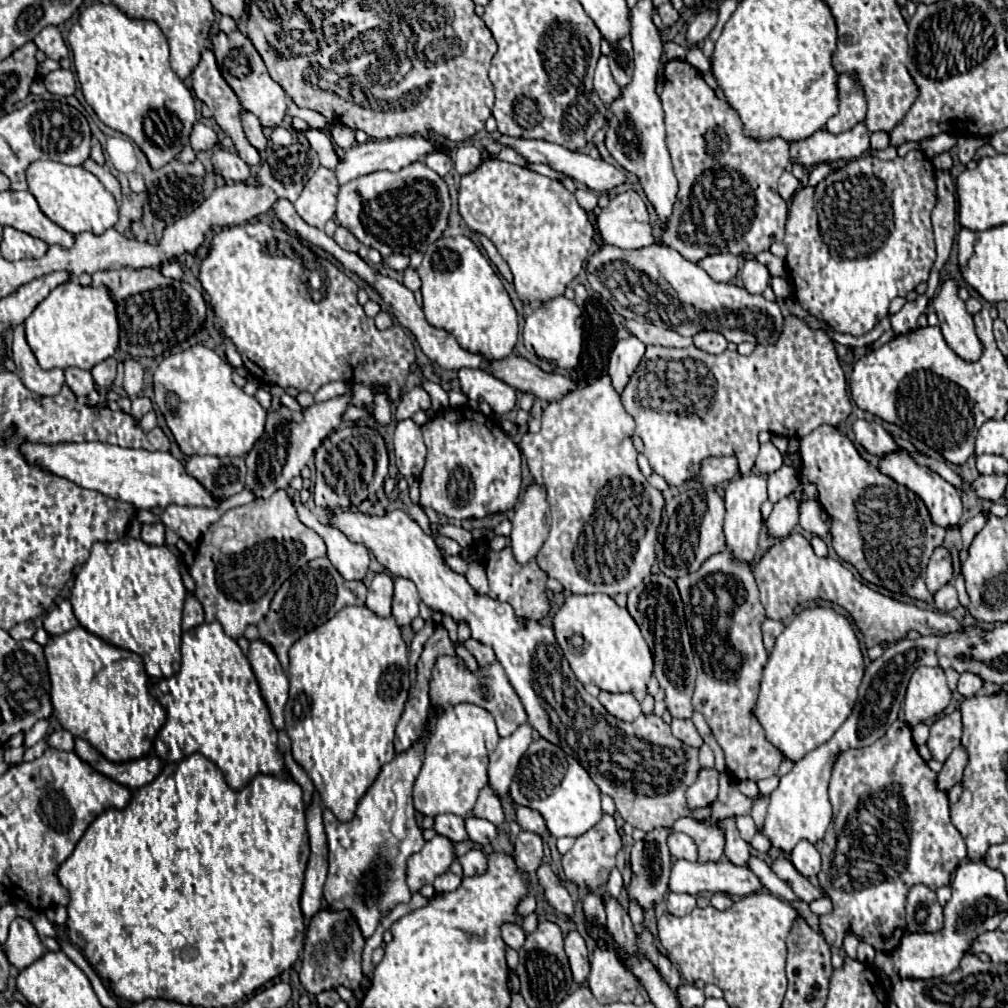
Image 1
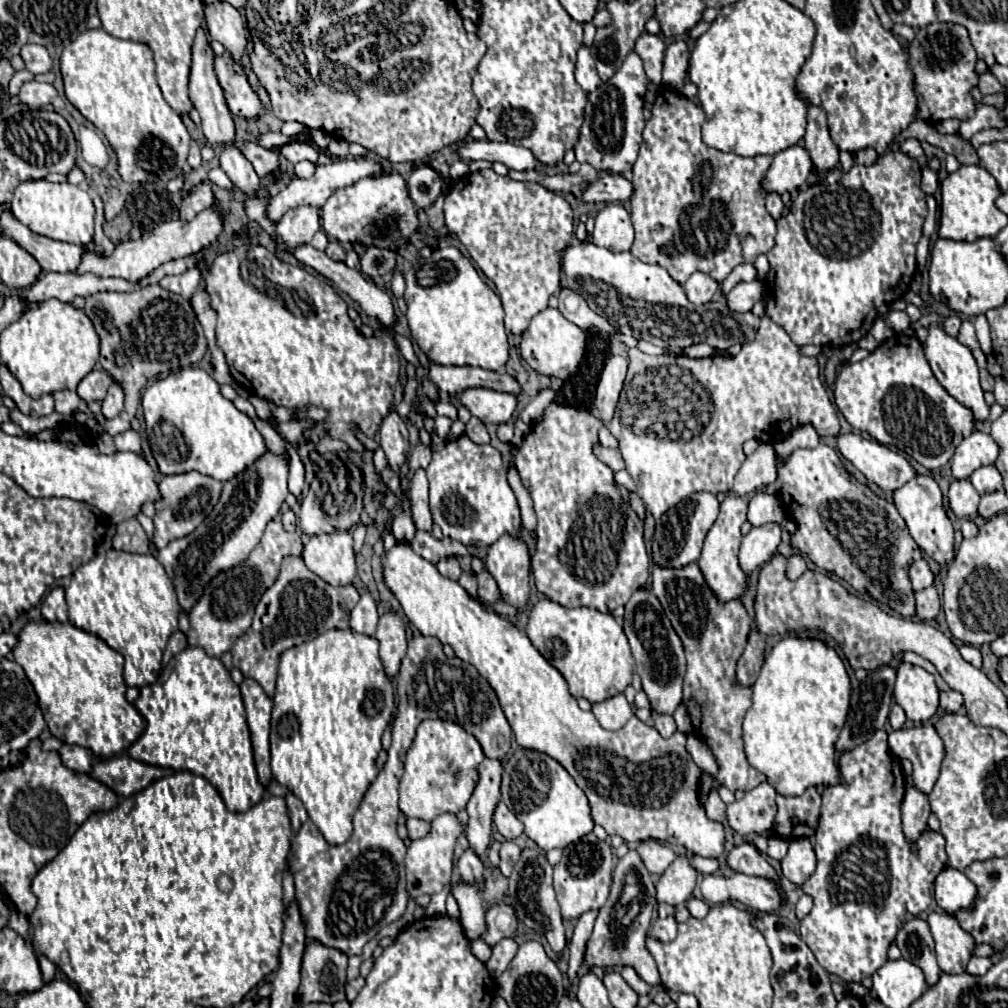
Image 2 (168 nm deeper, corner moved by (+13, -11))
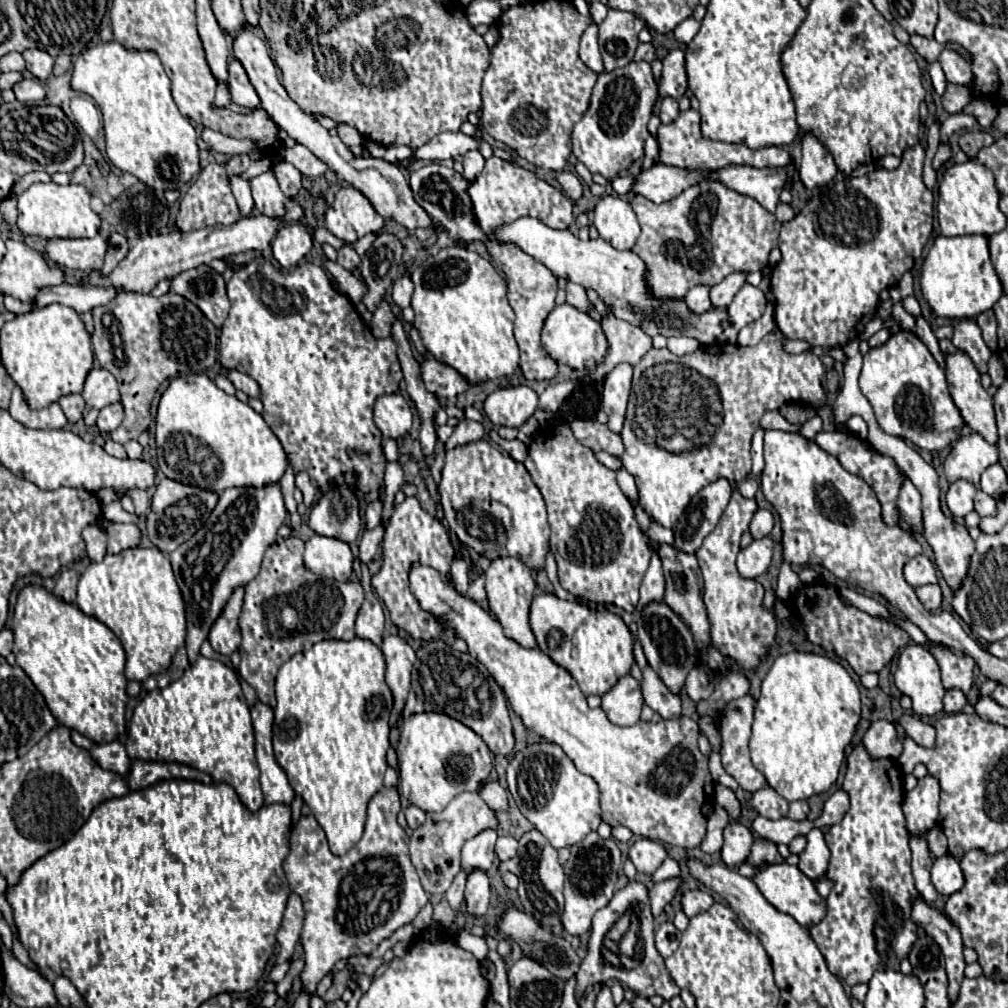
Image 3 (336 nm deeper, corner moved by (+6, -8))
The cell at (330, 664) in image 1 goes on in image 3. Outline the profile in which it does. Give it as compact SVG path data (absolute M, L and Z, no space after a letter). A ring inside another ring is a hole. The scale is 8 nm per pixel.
M357 637L353 641L335 641L335 639L321 641L315 647L311 647L309 651L293 655L287 663L283 663L279 667L277 681L275 681L275 693L277 693L277 705L273 709L275 711L275 723L273 723L275 759L283 767L283 771L287 773L293 791L303 797L303 801L307 803L307 807L315 815L317 823L323 827L331 853L333 855L343 855L351 847L355 847L355 843L361 839L363 827L365 827L365 819L367 819L367 803L377 791L383 789L383 775L385 775L385 769L387 769L385 753L389 749L389 715L391 715L391 707L393 707L393 695L391 695L391 689L385 683L385 659L383 659L383 653L371 641L357 639Z

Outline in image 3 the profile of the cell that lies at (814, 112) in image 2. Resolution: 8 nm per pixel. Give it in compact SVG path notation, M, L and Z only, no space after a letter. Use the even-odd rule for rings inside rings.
M803 137L803 157L799 163L799 179L807 189L817 189L827 185L837 175L835 161L831 153L813 137Z

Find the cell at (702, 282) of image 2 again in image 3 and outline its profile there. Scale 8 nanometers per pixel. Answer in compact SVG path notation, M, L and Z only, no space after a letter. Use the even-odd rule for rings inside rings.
M703 285L693 287L693 289L687 293L685 303L687 303L687 307L689 307L689 311L691 311L691 313L701 315L701 313L709 311L709 309L711 309L711 301L709 301L709 287L703 287Z

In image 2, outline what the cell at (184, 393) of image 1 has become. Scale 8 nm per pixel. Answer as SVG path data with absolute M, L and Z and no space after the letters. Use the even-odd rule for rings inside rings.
M186 366L178 374L156 380L144 390L142 408L148 442L162 474L198 470L226 482L266 450L254 422L220 394L216 380L202 368Z

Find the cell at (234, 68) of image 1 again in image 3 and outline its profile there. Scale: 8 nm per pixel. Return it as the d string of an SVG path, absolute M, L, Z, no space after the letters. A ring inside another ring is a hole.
M233 59L229 63L227 85L229 85L229 91L231 91L233 103L237 103L241 107L249 107L249 109L255 109L255 107L261 105L255 89L251 87L251 81L247 79L247 73L243 71L243 65L237 59Z

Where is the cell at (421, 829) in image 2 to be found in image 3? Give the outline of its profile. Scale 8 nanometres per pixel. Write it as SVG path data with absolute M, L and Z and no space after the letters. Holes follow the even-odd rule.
M409 805L409 807L405 809L405 817L407 817L407 823L409 823L411 829L415 829L415 827L419 827L419 825L425 823L425 811L421 811L421 809L415 807L415 805Z

